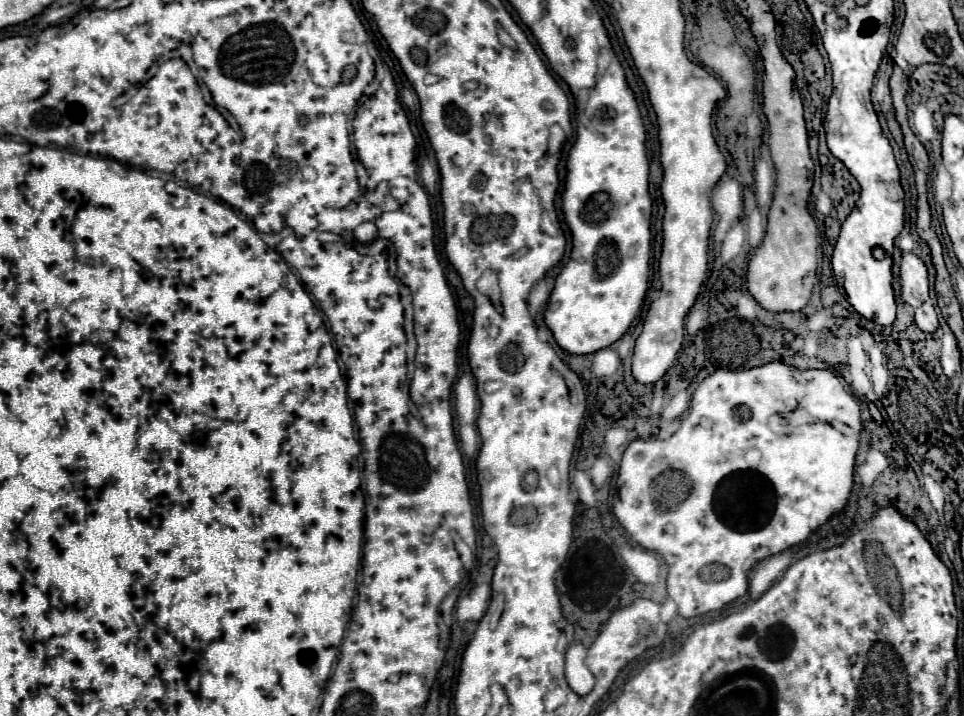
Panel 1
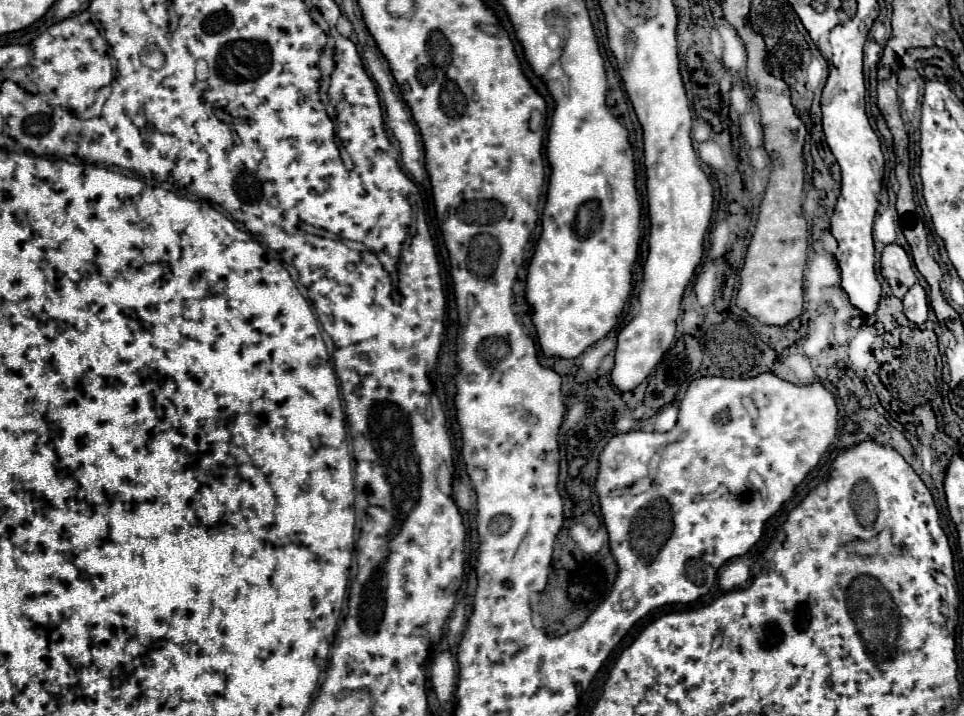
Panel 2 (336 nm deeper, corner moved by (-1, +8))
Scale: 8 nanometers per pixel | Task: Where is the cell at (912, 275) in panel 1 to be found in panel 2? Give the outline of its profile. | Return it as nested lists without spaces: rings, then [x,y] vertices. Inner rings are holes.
[[[885,245],[881,253],[881,275],[891,285],[891,291],[895,297],[903,297],[913,283],[917,283],[917,277],[913,273],[909,255],[901,245]]]

